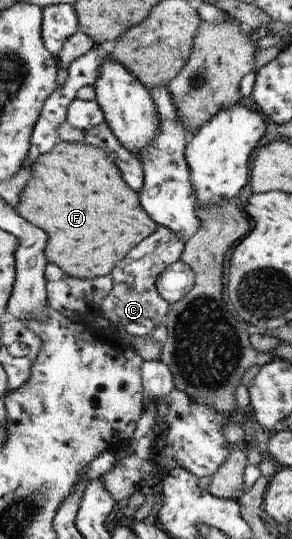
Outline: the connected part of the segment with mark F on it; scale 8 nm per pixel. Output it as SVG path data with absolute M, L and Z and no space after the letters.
M59 141L51 149L51 154L47 152L39 156L33 164L31 180L25 186L19 212L25 220L33 220L33 224L41 224L41 228L49 232L49 262L61 264L69 277L93 279L109 276L117 262L121 262L133 246L151 236L159 226L143 212L137 192L123 182L115 162L104 148L82 141Z

